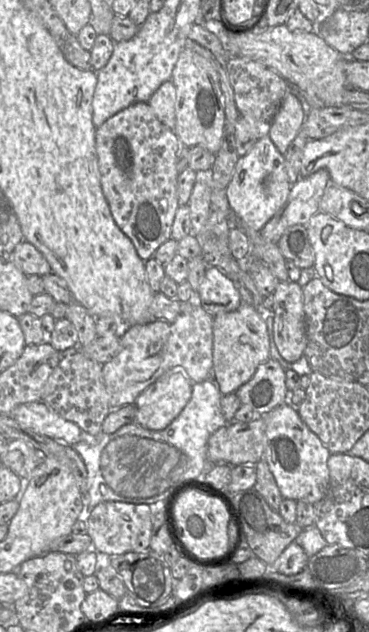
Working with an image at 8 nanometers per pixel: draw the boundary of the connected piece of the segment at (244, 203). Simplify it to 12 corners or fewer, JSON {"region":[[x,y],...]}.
{"region":[[269,135],[226,188],[240,228],[261,231],[288,199],[285,158]]}

